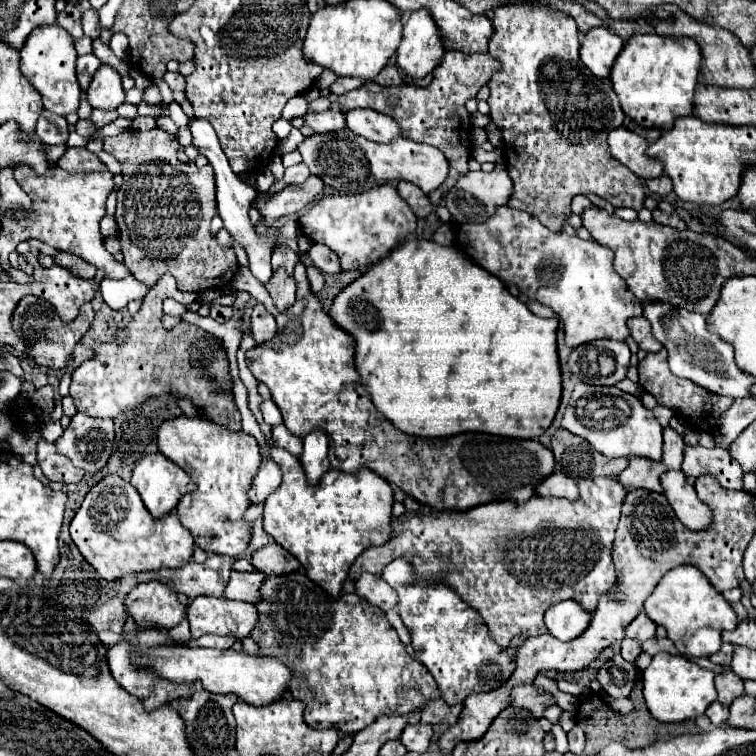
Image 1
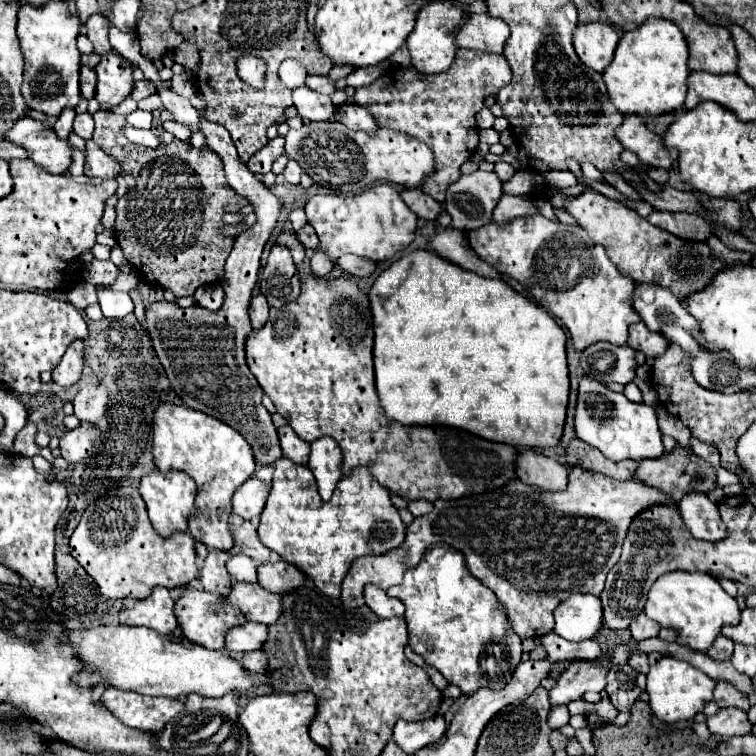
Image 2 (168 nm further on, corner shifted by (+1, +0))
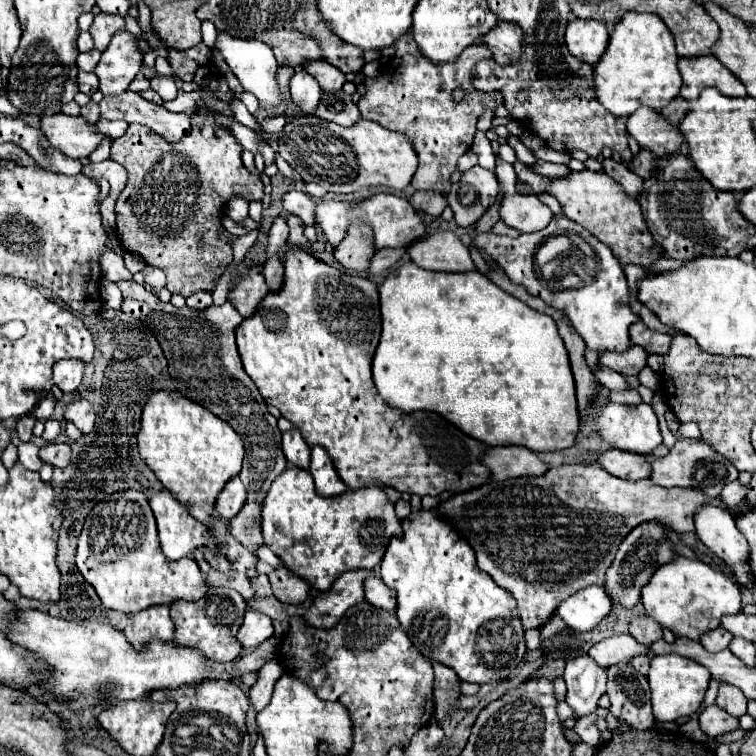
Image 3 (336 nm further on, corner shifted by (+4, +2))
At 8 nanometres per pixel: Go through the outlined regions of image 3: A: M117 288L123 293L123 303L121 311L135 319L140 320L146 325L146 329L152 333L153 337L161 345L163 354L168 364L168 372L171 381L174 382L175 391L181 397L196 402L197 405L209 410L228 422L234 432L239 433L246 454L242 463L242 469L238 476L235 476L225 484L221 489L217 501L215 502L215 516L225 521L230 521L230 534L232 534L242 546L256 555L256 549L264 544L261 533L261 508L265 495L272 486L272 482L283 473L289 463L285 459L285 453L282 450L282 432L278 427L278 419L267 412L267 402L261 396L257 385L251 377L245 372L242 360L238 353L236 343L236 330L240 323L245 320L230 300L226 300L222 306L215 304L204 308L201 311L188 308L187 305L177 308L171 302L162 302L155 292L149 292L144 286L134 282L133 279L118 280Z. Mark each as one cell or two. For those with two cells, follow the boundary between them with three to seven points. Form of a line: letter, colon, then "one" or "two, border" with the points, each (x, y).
A: two, border (238, 476), (247, 494), (240, 511), (230, 521)

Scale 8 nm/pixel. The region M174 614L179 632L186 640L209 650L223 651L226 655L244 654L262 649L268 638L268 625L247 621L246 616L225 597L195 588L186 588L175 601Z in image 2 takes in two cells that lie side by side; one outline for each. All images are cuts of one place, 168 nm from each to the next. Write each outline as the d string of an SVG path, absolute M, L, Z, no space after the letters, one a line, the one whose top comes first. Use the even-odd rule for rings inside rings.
M186 588L175 601L174 614L179 624L179 632L186 640L209 650L223 651L226 636L232 627L244 624L246 616L225 597L195 588Z
M252 621L232 627L226 636L223 652L232 656L260 650L268 638L268 630L267 624Z

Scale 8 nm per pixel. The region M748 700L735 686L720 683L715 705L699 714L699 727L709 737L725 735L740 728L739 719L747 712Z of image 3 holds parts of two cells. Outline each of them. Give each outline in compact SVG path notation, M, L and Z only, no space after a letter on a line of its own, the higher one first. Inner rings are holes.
M720 683L715 699L715 705L729 712L731 716L740 718L747 712L748 700L743 692L735 686Z
M712 705L699 714L699 727L709 737L725 735L740 728L739 719L731 716L726 710Z

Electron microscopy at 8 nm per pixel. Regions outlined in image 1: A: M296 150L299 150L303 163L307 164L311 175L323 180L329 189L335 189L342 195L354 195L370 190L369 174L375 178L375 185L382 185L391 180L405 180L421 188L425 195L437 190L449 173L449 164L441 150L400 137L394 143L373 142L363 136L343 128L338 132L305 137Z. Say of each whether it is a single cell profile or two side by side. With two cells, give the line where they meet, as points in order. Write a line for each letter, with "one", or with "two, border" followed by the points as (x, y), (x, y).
A: one

